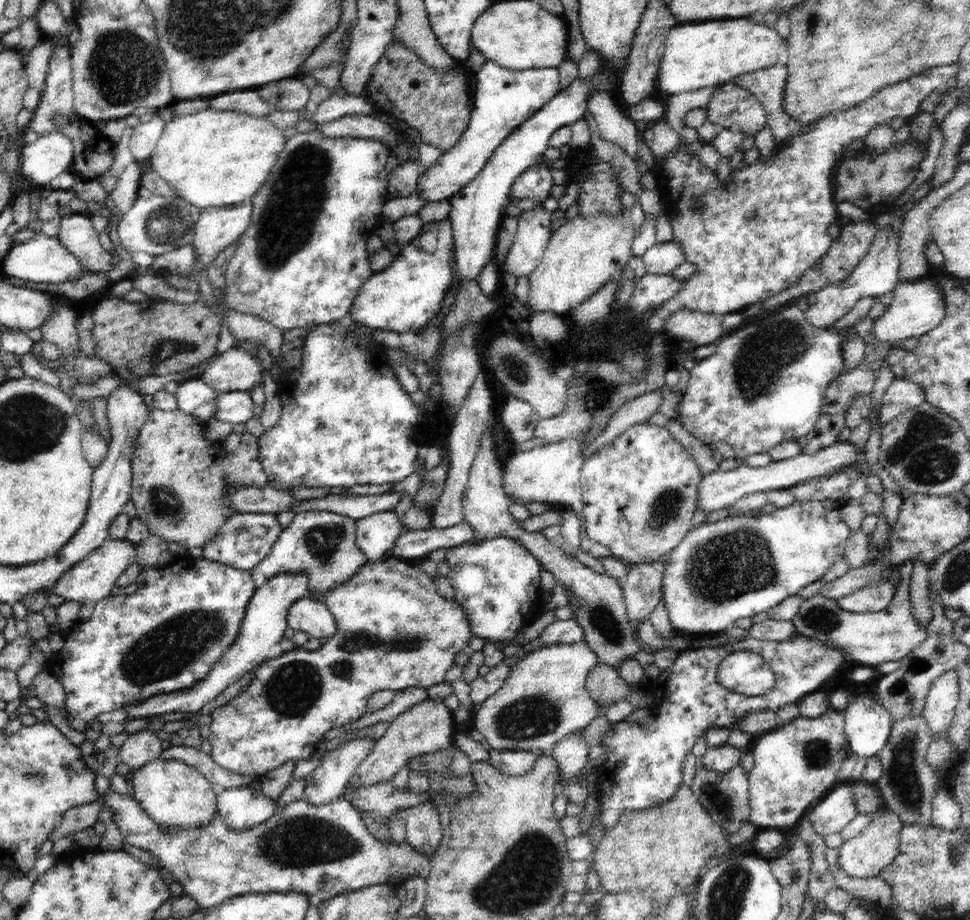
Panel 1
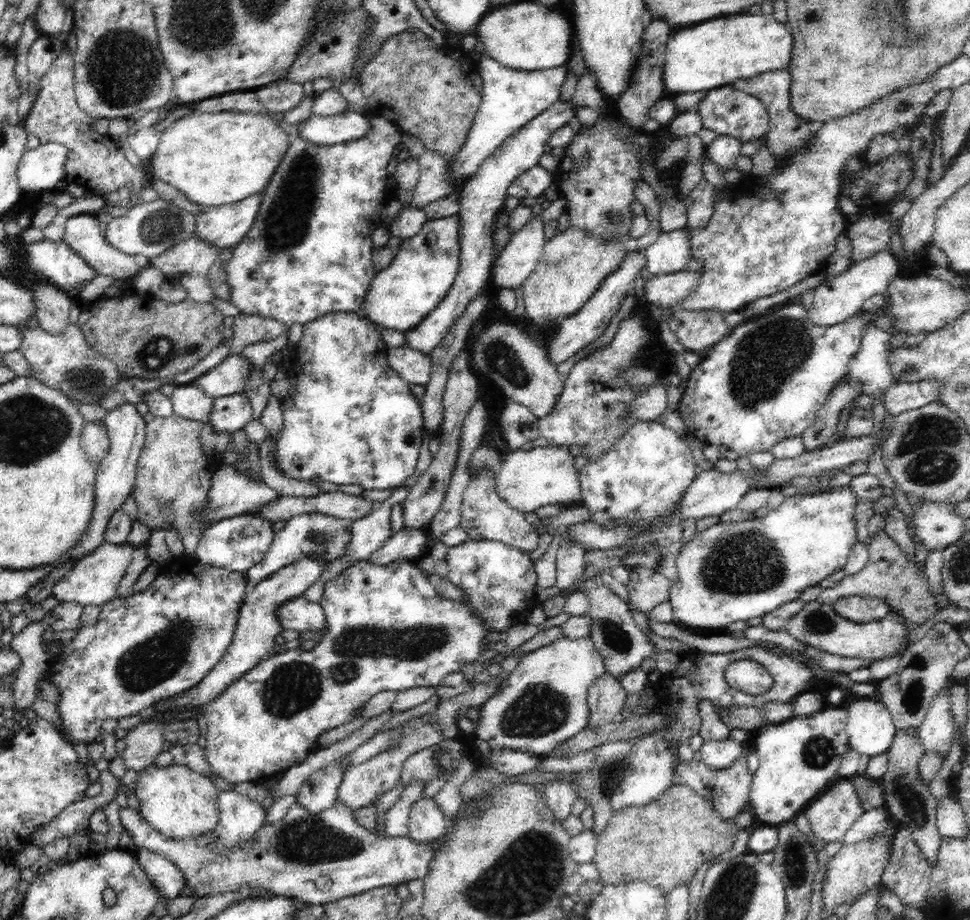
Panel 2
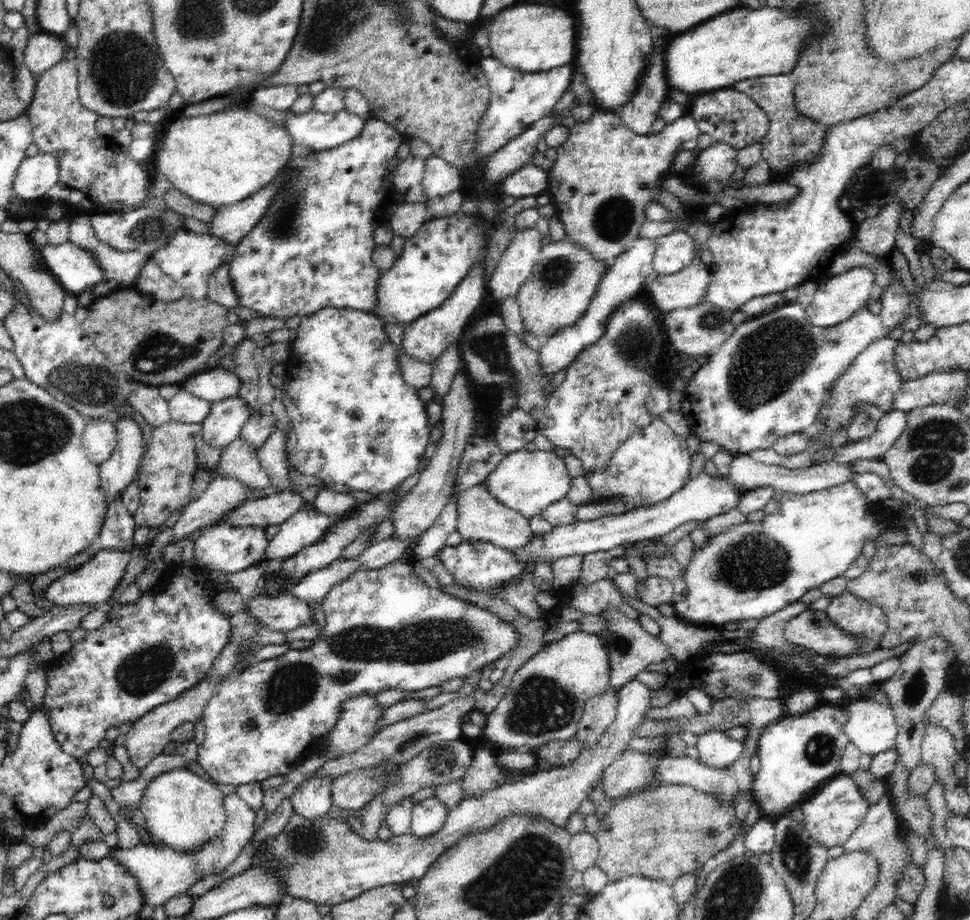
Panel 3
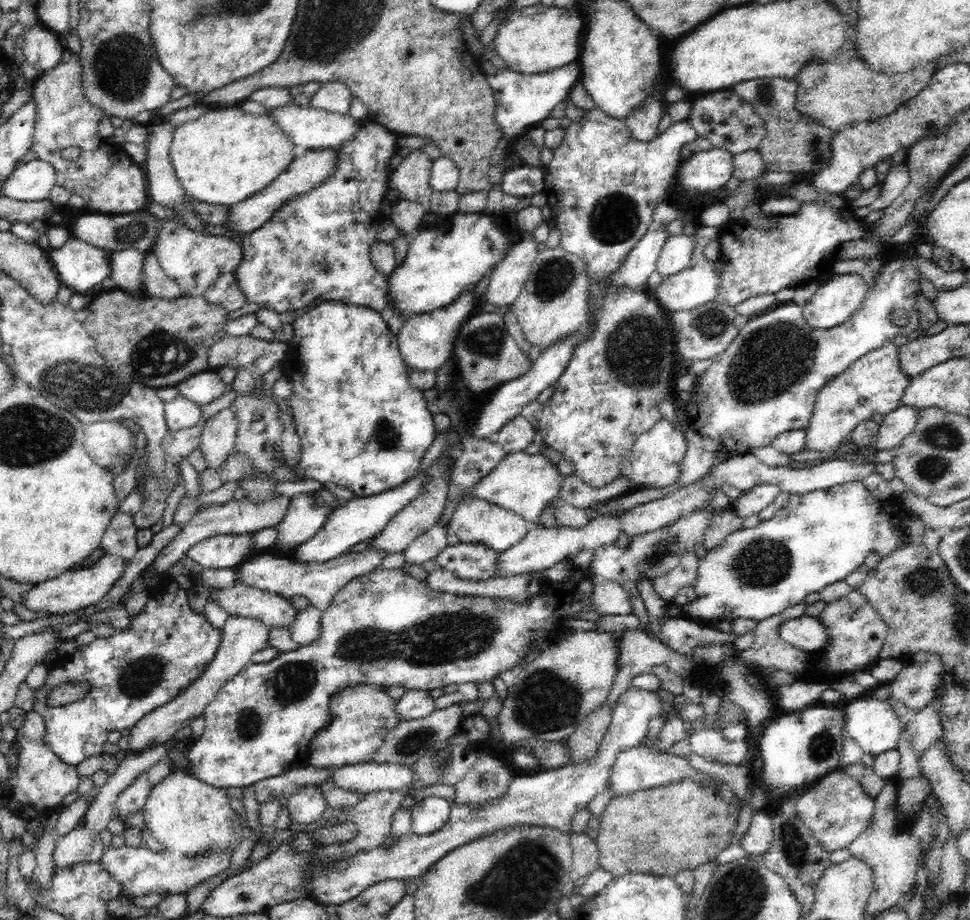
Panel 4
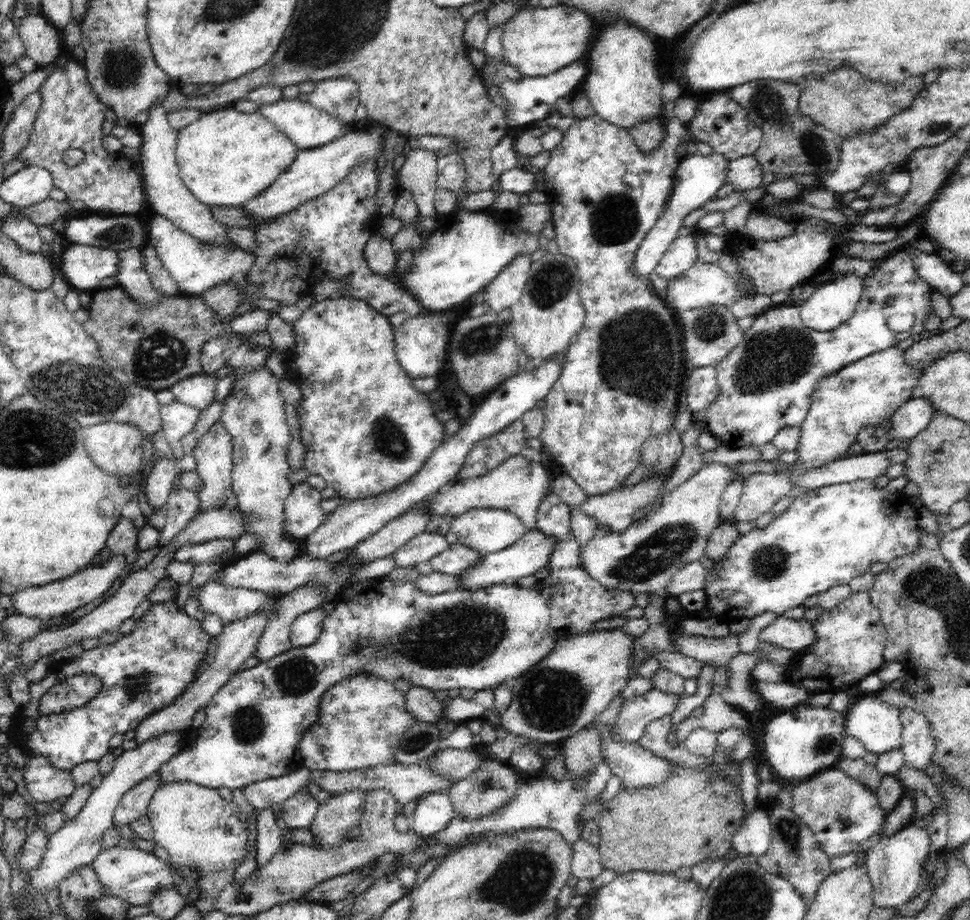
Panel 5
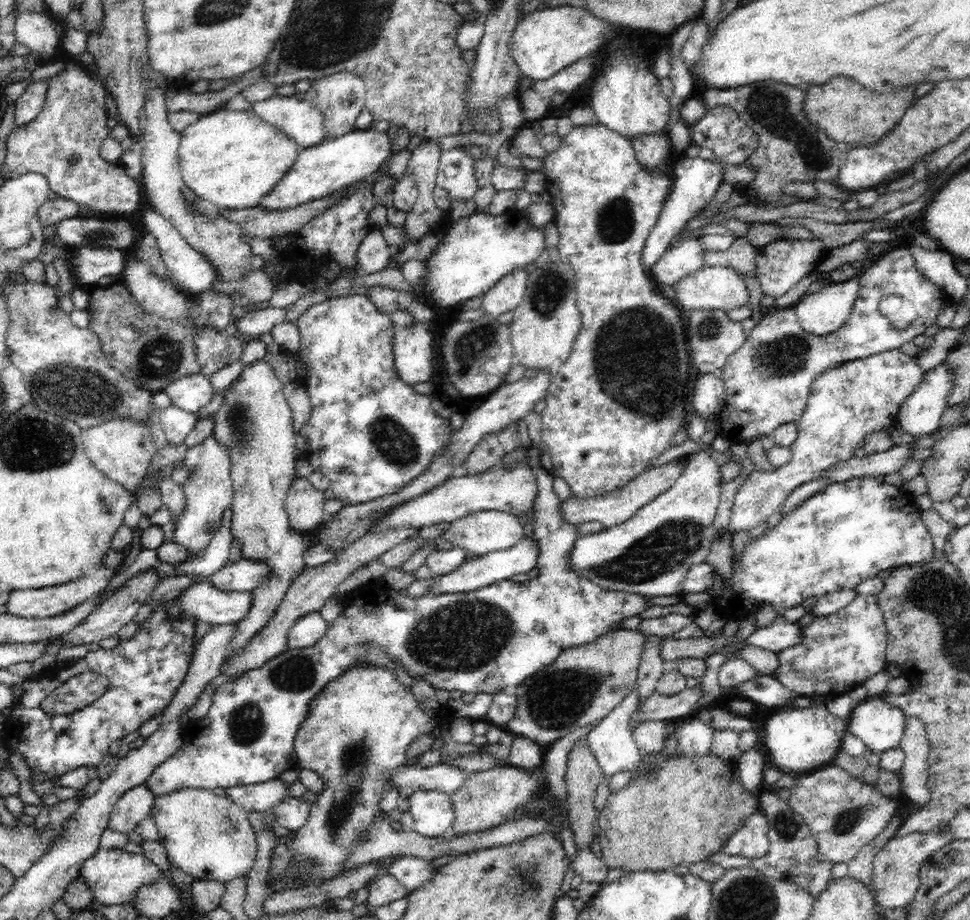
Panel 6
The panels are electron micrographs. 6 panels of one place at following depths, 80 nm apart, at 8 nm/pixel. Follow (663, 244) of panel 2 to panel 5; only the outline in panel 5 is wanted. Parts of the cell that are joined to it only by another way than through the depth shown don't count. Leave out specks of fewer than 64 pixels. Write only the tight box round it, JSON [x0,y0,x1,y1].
[654,235,696,281]

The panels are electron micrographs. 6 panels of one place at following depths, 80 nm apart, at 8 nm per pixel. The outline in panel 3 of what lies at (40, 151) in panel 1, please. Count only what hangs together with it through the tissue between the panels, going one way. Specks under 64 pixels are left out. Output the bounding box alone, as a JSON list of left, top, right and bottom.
[13,150,63,200]

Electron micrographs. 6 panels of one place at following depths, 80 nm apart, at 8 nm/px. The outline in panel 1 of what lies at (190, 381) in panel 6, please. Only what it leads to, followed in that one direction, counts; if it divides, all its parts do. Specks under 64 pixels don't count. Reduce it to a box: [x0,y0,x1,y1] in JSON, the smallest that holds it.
[200,347,266,394]

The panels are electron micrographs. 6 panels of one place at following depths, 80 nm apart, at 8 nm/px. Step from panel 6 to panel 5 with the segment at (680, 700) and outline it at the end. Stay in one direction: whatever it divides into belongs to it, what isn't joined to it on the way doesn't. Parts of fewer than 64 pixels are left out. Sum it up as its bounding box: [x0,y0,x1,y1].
[610,688,682,743]

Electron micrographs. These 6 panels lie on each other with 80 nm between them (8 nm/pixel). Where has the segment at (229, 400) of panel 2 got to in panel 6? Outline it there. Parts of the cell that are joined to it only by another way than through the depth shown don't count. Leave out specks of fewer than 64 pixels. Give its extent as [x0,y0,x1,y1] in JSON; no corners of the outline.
[168,434,234,561]

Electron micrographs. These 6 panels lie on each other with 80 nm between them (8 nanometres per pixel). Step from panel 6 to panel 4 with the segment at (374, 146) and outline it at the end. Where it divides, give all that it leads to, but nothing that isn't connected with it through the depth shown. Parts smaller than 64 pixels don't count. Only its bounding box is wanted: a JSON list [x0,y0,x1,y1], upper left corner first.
[226,147,340,233]

